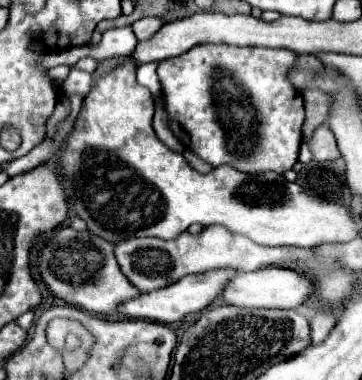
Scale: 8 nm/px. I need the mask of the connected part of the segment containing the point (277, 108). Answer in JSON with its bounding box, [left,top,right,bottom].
[158,44,304,174]

